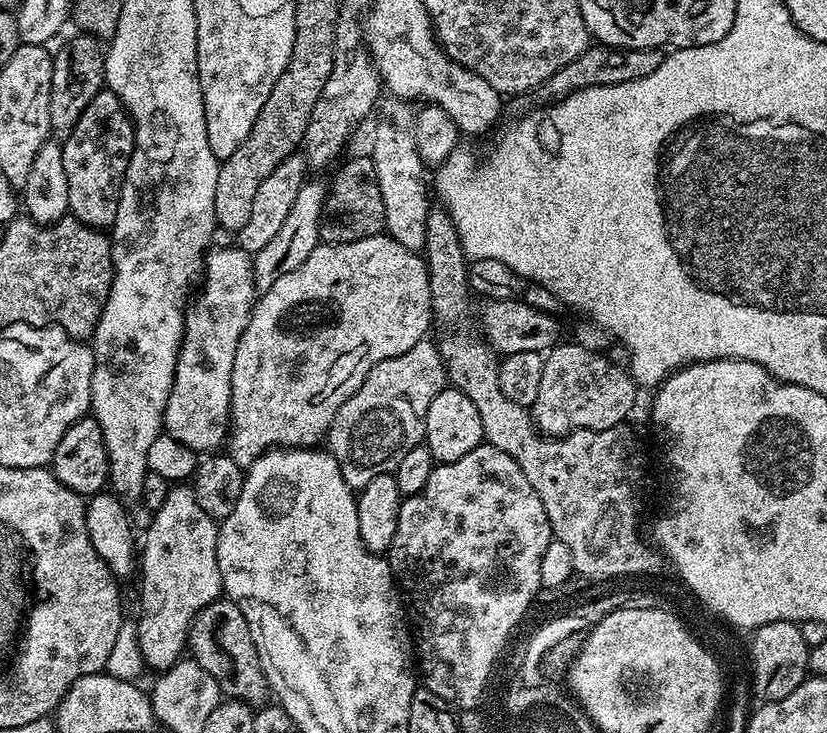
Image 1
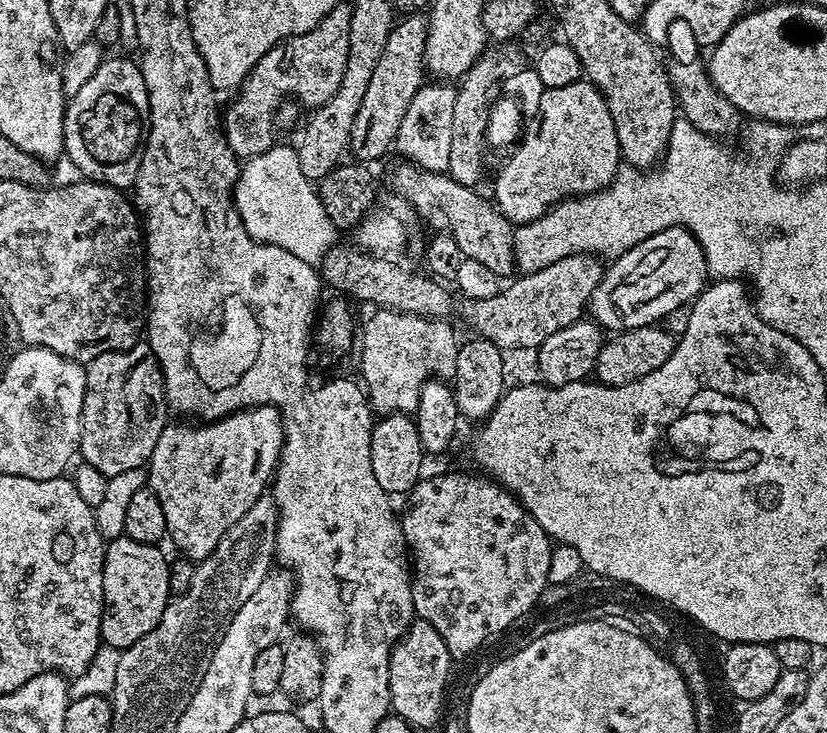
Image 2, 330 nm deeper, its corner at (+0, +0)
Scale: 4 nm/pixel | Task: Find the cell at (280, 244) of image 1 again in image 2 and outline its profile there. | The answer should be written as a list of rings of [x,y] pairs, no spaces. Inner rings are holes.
[[[408,14],[405,20],[397,19],[392,25],[390,38],[386,38],[386,50],[382,50],[382,58],[378,58],[378,66],[374,66],[374,75],[370,77],[370,86],[362,98],[362,106],[358,106],[358,118],[354,118],[350,152],[357,161],[373,162],[384,156],[395,145],[398,126],[402,126],[402,114],[406,114],[406,106],[410,106],[410,98],[420,89],[426,80],[424,51],[428,37],[428,18],[424,14]]]

